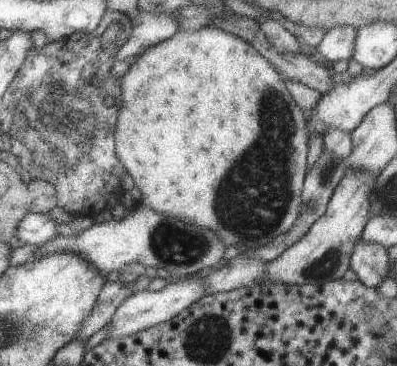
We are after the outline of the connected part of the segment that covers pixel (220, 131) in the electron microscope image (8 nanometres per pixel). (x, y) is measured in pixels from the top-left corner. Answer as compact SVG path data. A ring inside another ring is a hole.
M202 27L202 29L198 29L198 31L181 30L179 33L176 33L175 37L170 37L167 41L162 41L159 45L150 47L144 55L140 56L137 62L131 65L130 69L124 74L122 84L124 89L124 104L121 106L122 111L119 117L117 132L115 133L117 151L127 173L132 177L135 186L142 193L141 204L143 206L150 207L150 209L154 209L154 211L158 211L158 213L162 213L162 215L168 218L180 219L180 221L184 221L184 223L188 223L188 225L198 225L198 227L204 227L204 229L212 229L212 231L216 231L216 233L224 239L224 243L226 243L228 247L235 247L237 245L237 247L244 246L250 249L266 246L272 243L276 237L280 237L280 235L284 235L284 233L288 233L288 231L292 229L294 223L296 223L300 216L300 211L302 211L302 193L304 192L305 181L309 173L306 173L306 171L308 171L308 139L310 139L310 137L308 137L309 117L307 112L302 111L302 107L296 103L296 99L294 99L292 93L288 90L288 87L286 87L286 81L282 79L282 75L278 72L278 69L272 65L254 45L251 45L246 39L242 39L242 37L238 37L238 35L229 33L219 27Z

